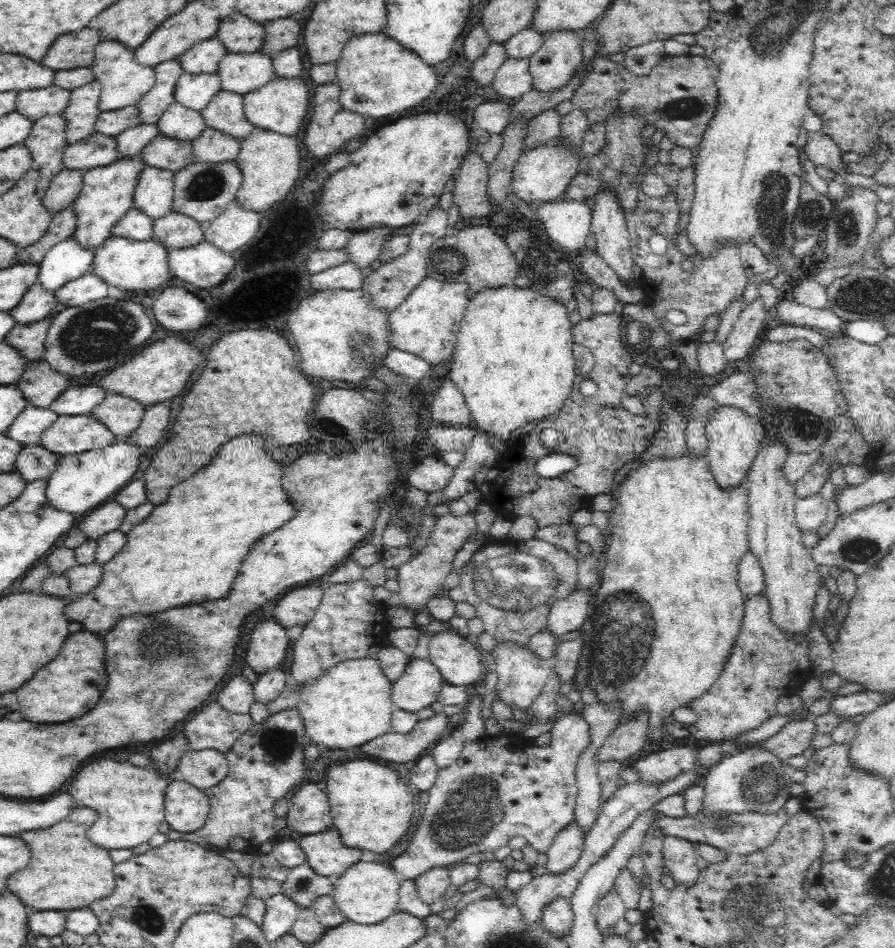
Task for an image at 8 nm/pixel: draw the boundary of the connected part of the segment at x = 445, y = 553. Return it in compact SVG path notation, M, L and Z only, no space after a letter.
M448 510L442 515L436 514L435 524L429 533L425 547L397 568L397 580L400 583L400 590L398 590L395 600L398 602L403 601L415 610L426 606L428 601L445 586L445 580L454 568L456 554L464 548L464 544L468 540L474 538L477 531L474 512L472 514L456 515L456 522L454 522L454 513Z

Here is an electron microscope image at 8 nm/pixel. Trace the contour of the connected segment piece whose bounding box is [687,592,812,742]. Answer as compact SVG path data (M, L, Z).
M766 592L748 595L745 598L743 623L729 648L720 674L702 696L690 700L690 704L687 706L695 715L692 724L688 725L689 737L696 740L732 741L734 736L738 736L746 730L758 728L760 724L764 723L764 720L775 716L778 700L784 694L788 694L790 690L794 692L794 688L808 682L810 678L812 678L810 644L806 635L796 635L795 638L790 638L786 631L782 631L774 623Z

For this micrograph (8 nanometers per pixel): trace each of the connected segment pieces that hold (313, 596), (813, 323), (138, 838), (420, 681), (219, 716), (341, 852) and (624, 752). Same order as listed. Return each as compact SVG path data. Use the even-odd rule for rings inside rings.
M316 585L288 591L280 601L276 602L273 618L284 628L296 624L305 627L320 606L322 596L323 590Z
M791 297L779 299L775 305L776 316L781 324L810 328L827 334L841 334L844 320L829 309L813 309L792 300Z
M104 758L104 760L98 760L94 764L82 768L67 789L74 794L74 800L80 806L92 808L97 812L98 820L88 830L88 838L94 844L100 844L102 848L108 848L108 850L116 850L116 848L131 849L138 844L142 844L142 842L148 842L159 832L160 826L165 821L165 792L172 781L170 775L162 775L151 766L141 768L140 766L134 766L125 758L123 760Z
M411 656L404 672L399 677L396 677L393 683L391 698L397 709L418 713L422 708L429 707L438 700L438 694L442 690L443 684L442 673L438 671L438 668L430 659Z
M215 701L208 704L208 706L202 707L202 710L196 716L192 716L192 720L186 722L186 726L182 727L184 728L184 735L186 735L188 741L189 751L211 749L219 751L222 755L226 756L233 748L234 742L240 736L246 734L252 728L252 725L250 714L227 712Z
M335 830L302 835L300 847L314 872L328 877L333 884L348 868L362 860L363 850L344 845Z
M638 712L630 716L630 720L622 722L615 729L597 755L599 762L606 760L621 760L642 753L643 745L649 736L649 713Z

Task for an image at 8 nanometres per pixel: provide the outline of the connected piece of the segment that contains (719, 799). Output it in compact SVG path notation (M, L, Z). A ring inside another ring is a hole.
M757 743L747 750L737 751L726 756L719 764L704 771L701 783L705 789L705 799L701 808L708 813L729 813L754 810L776 812L792 797L790 785L792 780L787 768L783 767L780 758Z

